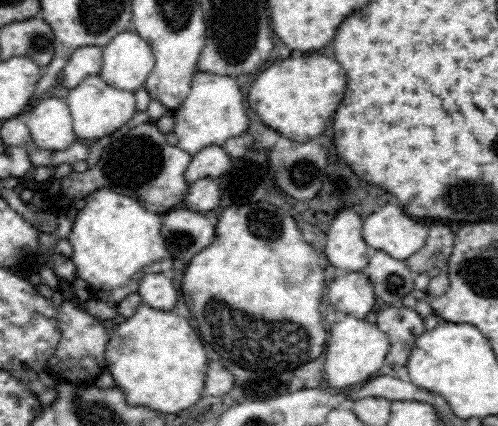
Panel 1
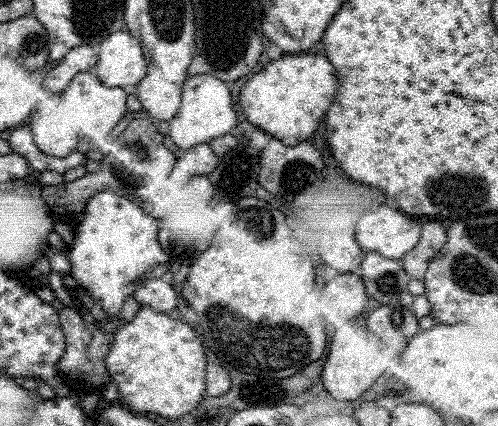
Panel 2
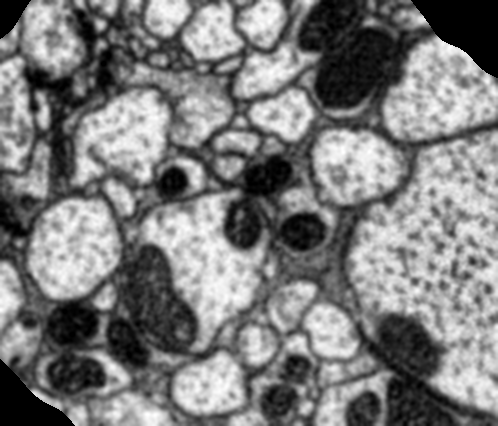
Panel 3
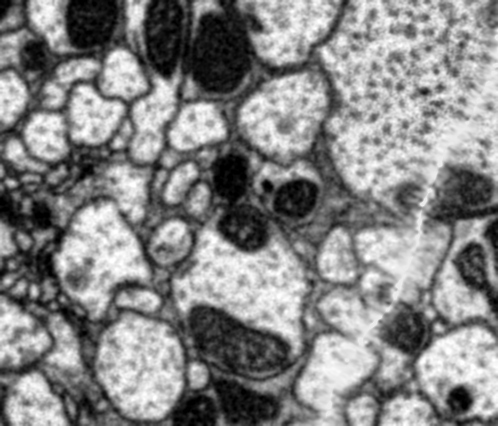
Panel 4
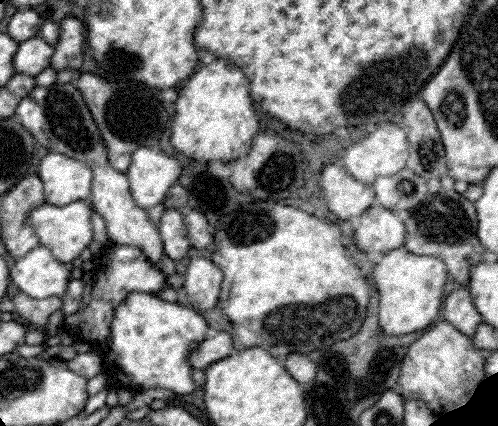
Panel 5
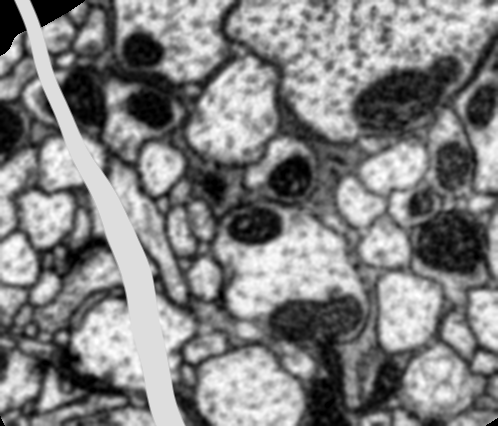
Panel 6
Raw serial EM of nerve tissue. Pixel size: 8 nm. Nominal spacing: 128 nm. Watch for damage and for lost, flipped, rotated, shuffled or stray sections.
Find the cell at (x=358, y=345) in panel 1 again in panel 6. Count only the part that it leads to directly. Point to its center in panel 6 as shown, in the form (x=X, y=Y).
(x=409, y=308)

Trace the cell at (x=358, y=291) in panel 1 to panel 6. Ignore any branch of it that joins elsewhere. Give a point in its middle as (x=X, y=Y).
(x=388, y=246)

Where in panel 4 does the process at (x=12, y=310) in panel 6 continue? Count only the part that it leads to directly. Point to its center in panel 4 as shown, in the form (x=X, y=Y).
(x=16, y=155)

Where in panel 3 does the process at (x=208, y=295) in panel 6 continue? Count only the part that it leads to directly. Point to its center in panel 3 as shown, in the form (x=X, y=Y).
(x=182, y=177)

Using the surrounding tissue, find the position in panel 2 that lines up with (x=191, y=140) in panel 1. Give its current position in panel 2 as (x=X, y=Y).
(x=186, y=137)

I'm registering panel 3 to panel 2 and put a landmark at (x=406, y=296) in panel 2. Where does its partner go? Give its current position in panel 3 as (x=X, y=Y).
(x=304, y=388)

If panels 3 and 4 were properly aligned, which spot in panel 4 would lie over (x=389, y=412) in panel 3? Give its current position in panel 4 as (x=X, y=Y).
(x=491, y=251)

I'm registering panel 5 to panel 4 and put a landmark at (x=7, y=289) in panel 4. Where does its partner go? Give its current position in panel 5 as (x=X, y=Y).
(x=103, y=416)

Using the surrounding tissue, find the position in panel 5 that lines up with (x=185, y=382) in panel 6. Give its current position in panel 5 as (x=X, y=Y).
(x=194, y=394)

